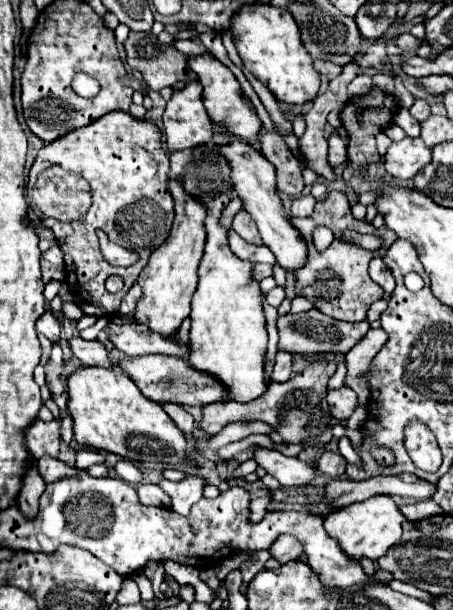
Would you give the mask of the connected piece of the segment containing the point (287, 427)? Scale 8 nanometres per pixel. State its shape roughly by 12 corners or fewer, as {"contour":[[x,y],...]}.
{"contour":[[314,360],[248,402],[204,406],[200,428],[268,422],[288,444],[328,444],[328,380]]}

